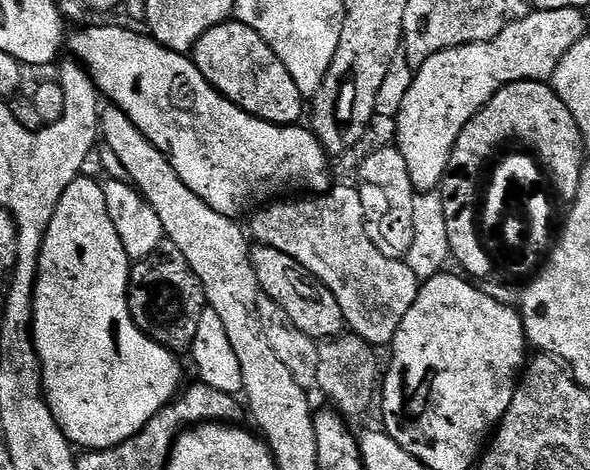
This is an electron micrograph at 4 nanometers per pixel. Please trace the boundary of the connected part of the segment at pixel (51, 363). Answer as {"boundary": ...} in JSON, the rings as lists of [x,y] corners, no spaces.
{"boundary":[[[80,175],[60,195],[60,203],[56,203],[56,215],[52,215],[52,223],[48,223],[48,231],[44,235],[42,254],[38,260],[38,282],[34,288],[34,346],[42,364],[42,388],[46,401],[50,404],[52,415],[60,427],[60,431],[71,445],[82,451],[111,449],[135,437],[161,409],[166,408],[179,392],[178,380],[182,377],[182,369],[178,366],[179,358],[160,343],[156,343],[136,327],[130,314],[128,295],[130,293],[130,271],[132,262],[124,251],[124,243],[120,243],[120,235],[116,235],[116,227],[108,215],[108,203],[104,199],[104,191],[99,182],[94,182],[87,175]]]}

